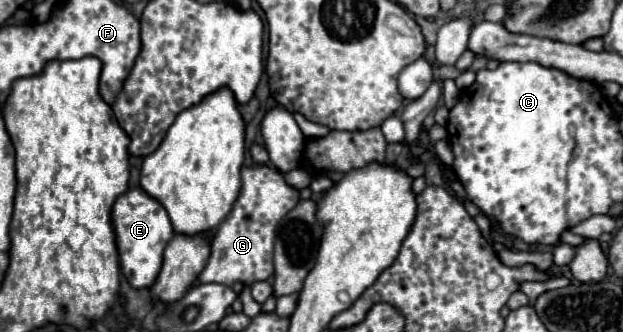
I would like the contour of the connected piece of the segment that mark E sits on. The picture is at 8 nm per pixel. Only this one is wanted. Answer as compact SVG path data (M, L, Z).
M140 188L128 190L112 206L112 228L116 234L122 274L134 288L150 288L160 272L164 248L174 238L174 230L164 206Z

